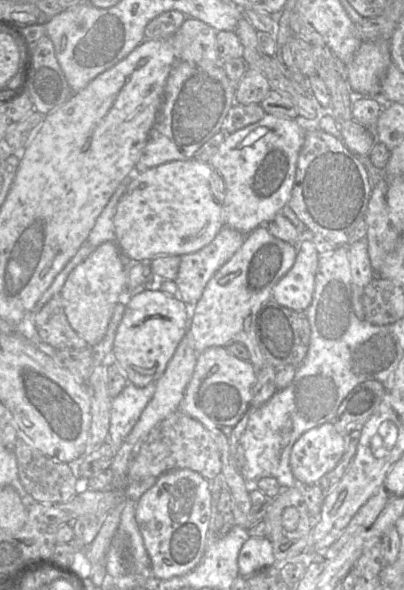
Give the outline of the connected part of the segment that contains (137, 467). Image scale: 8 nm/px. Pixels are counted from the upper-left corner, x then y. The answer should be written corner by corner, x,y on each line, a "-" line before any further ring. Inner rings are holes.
177,411
160,423
148,434
129,469
129,481
145,477
159,477
176,469
192,470
209,482
222,471
221,453
215,436
197,419

